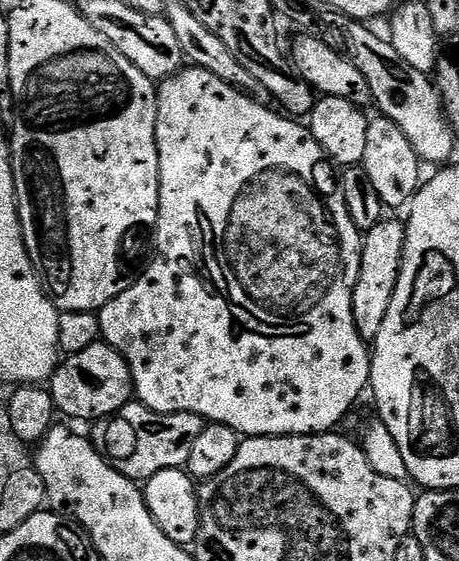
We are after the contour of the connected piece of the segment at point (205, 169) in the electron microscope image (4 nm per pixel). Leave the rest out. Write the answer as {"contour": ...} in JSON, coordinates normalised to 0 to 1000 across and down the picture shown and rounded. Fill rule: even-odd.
{"contour":[[[418,114],[388,125],[386,130],[373,134],[370,139],[357,141],[342,153],[342,219],[338,221],[338,250],[342,251],[342,269],[346,271],[346,371],[342,373],[342,401],[338,405],[338,419],[342,417],[342,455],[327,463],[325,476],[318,481],[309,480],[301,487],[296,499],[277,513],[277,520],[251,528],[251,535],[242,535],[216,556],[220,602],[272,636],[272,645],[279,649],[281,661],[290,672],[296,715],[338,734],[355,734],[357,738],[416,734],[447,747],[449,754],[475,752],[514,766],[519,775],[547,781],[584,781],[588,777],[619,777],[623,774],[715,774],[741,761],[734,758],[758,742],[760,729],[784,713],[786,701],[793,695],[797,701],[804,688],[808,624],[782,599],[782,592],[773,585],[773,570],[769,569],[769,515],[773,513],[773,499],[782,492],[782,478],[786,476],[791,417],[765,392],[765,378],[756,378],[756,364],[747,357],[747,342],[739,330],[736,312],[730,308],[728,291],[717,287],[717,282],[704,271],[704,264],[682,246],[682,237],[673,232],[671,223],[658,221],[654,216],[641,214],[636,209],[623,207],[601,194],[595,194],[597,198],[584,196],[575,189],[577,185],[575,180],[536,168],[532,160],[521,160],[516,155],[477,143],[477,135],[468,135],[460,128],[451,128],[442,121]]]}

